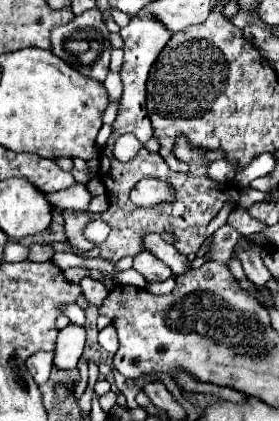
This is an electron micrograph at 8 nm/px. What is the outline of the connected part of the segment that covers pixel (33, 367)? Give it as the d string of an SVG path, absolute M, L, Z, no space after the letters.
M46 351L34 353L28 359L26 367L28 367L28 371L32 373L32 377L34 377L34 381L38 385L42 385L42 383L48 381L48 375L50 375L50 369L52 369L52 359L54 359L54 355L52 353L46 353Z

